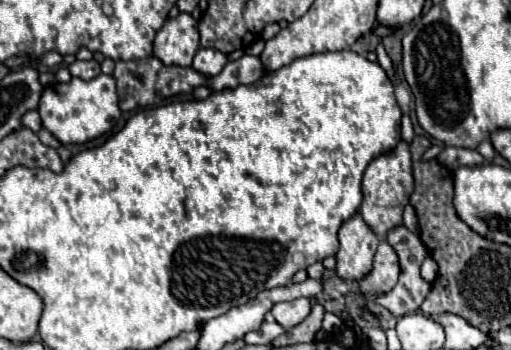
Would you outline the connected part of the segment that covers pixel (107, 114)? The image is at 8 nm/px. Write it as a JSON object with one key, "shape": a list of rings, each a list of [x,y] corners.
{"shape":[[[99,75],[91,81],[83,81],[73,77],[69,83],[49,85],[43,91],[39,103],[39,115],[43,127],[53,133],[61,143],[85,143],[91,139],[101,137],[113,127],[115,117],[121,115],[115,91],[115,79],[111,75]]]}

